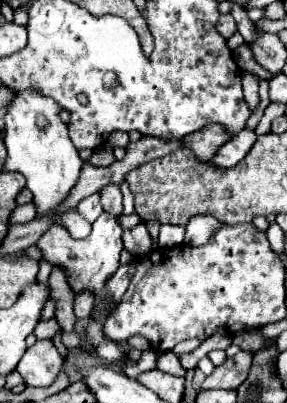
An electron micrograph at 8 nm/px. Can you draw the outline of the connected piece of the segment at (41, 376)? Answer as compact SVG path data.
M44 339L26 349L16 371L24 377L28 387L48 387L62 369L62 365L64 359L54 347L52 339Z

